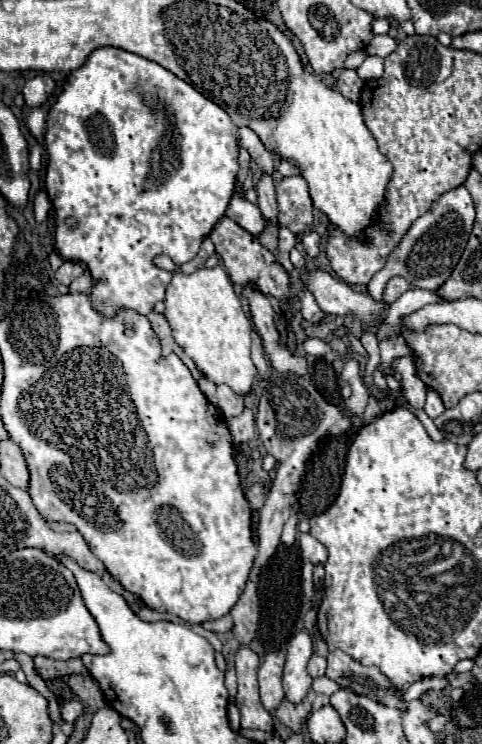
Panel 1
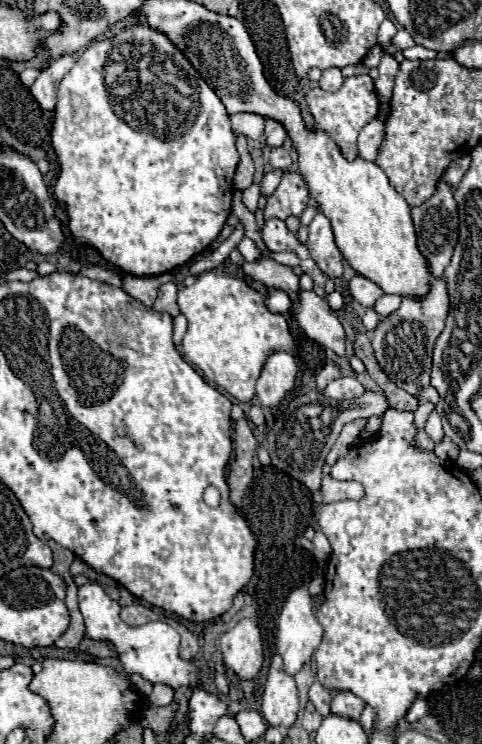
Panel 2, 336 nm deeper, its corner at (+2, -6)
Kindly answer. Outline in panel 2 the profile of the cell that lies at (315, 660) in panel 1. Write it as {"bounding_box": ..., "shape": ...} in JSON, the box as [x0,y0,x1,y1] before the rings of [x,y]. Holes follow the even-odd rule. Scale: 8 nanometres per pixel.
{"bounding_box":[308,682,332,716],"shape":[[[314,682],[310,686],[308,694],[310,694],[310,702],[316,706],[316,712],[322,716],[328,716],[330,714],[330,702],[332,702],[330,690],[326,690],[320,682]]]}

